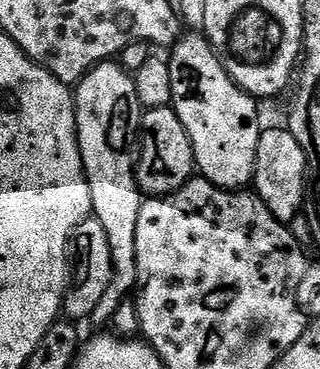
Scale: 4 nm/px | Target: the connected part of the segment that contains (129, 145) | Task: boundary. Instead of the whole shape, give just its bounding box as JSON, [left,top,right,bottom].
[75,59,143,325]

